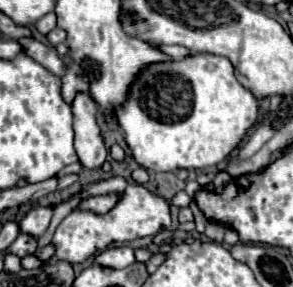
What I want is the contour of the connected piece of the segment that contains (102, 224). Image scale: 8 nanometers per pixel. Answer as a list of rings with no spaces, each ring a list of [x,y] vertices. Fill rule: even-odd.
[[[131,182],[125,190],[125,198],[109,212],[109,214],[81,214],[79,210],[73,210],[57,228],[51,244],[55,246],[55,254],[47,260],[41,262],[37,256],[23,256],[21,258],[21,268],[33,270],[41,268],[45,264],[55,264],[55,262],[69,262],[69,264],[81,264],[87,258],[103,252],[105,248],[113,244],[125,244],[133,242],[137,238],[145,236],[155,236],[163,228],[171,226],[171,214],[169,214],[169,202],[163,196],[151,194],[147,188],[143,188],[137,182]]]

